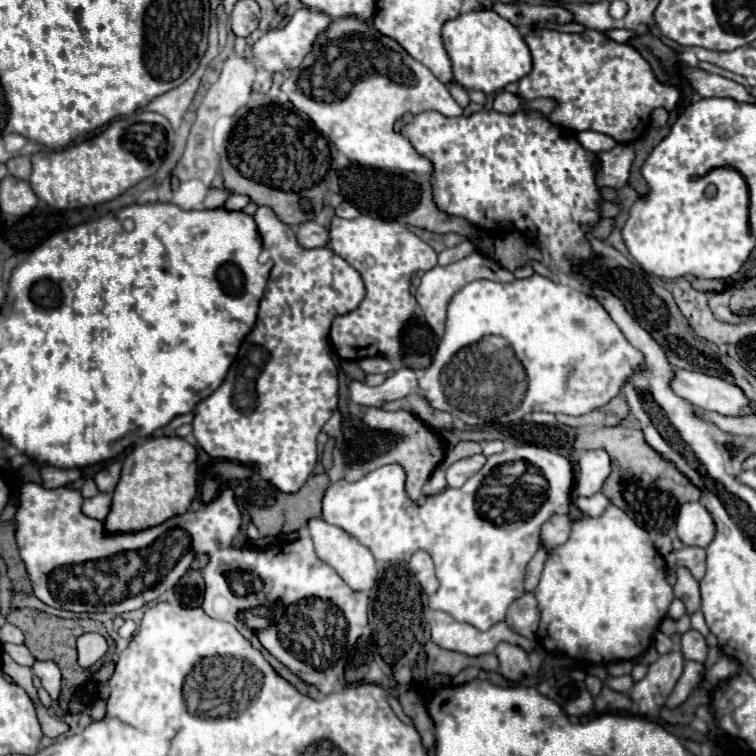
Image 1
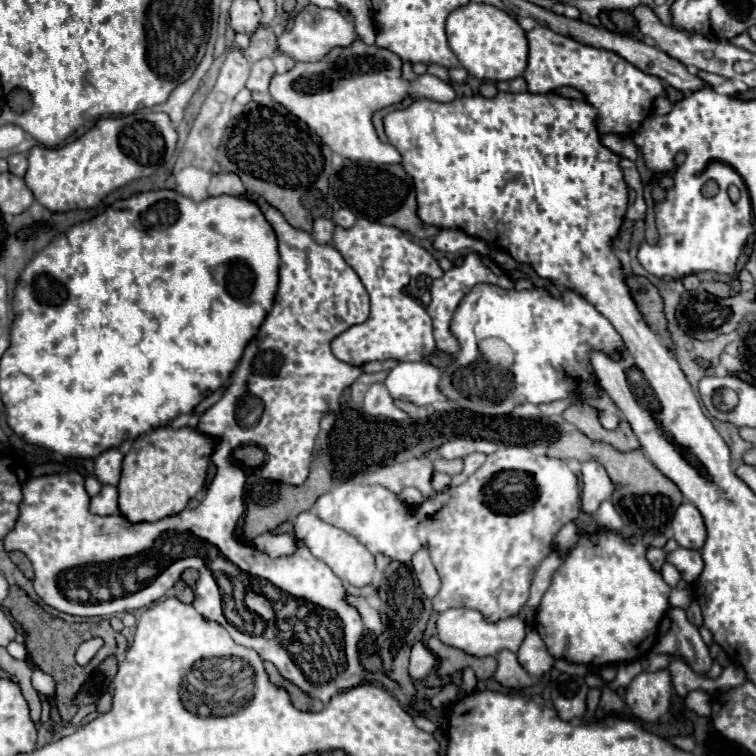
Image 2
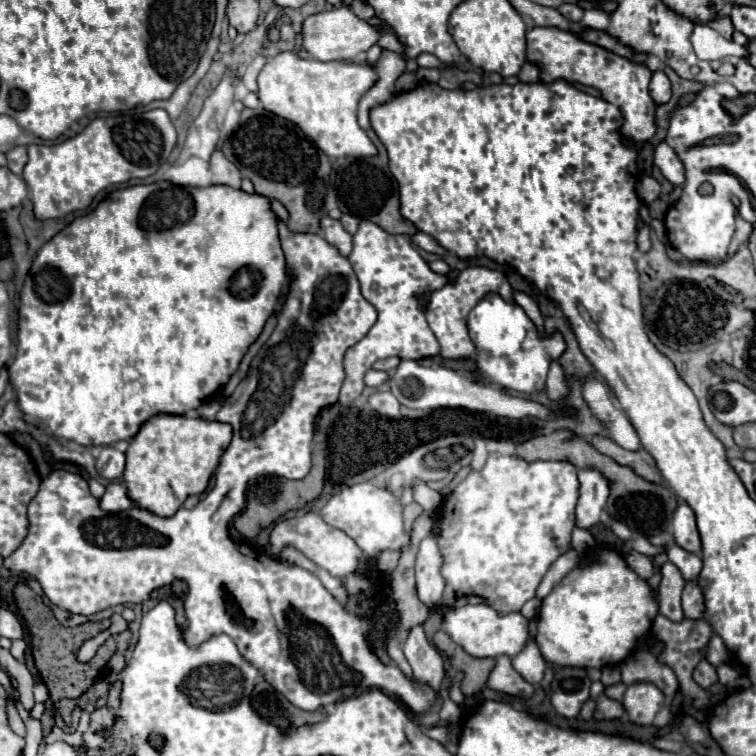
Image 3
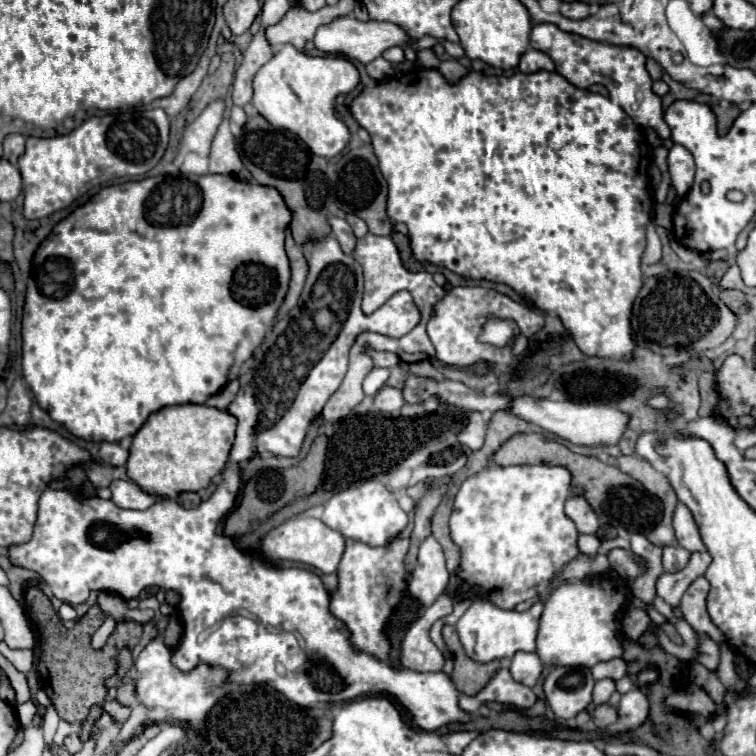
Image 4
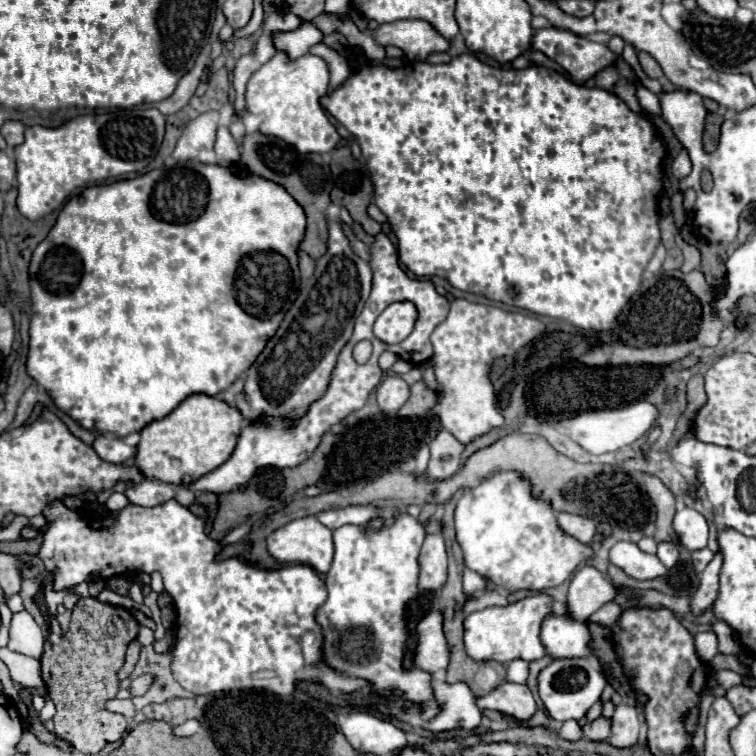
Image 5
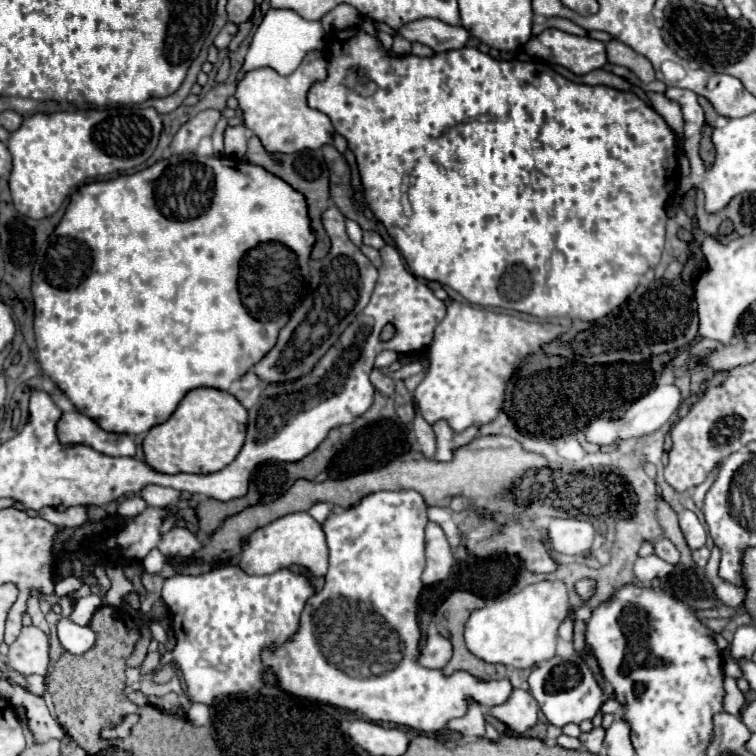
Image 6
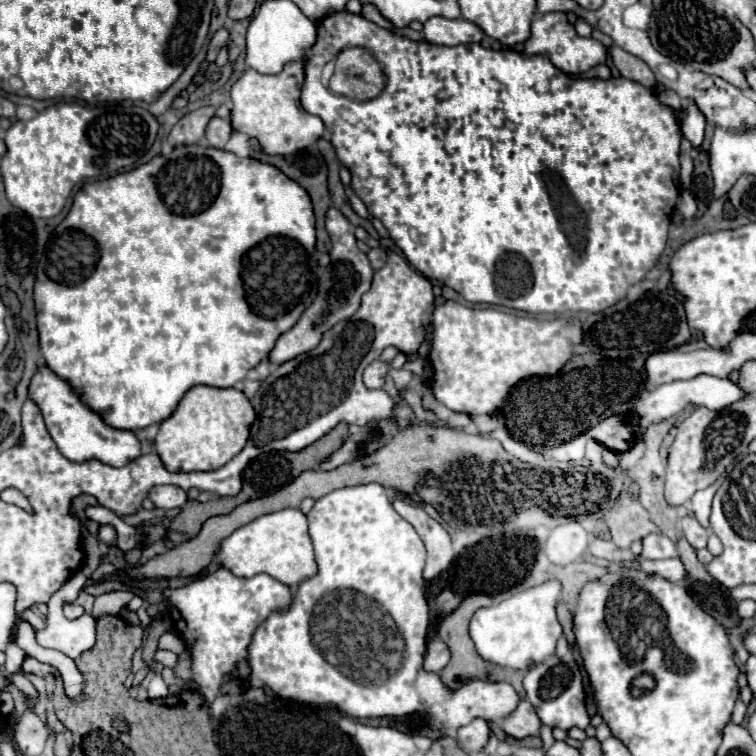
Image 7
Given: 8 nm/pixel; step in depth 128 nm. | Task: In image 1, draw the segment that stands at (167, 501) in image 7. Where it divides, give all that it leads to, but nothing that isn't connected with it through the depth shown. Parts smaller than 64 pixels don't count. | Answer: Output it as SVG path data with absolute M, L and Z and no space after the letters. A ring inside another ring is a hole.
M100 492L96 494L94 498L88 498L84 500L82 504L82 512L90 518L96 518L96 520L104 520L110 512L110 506L112 506L112 494L108 492Z

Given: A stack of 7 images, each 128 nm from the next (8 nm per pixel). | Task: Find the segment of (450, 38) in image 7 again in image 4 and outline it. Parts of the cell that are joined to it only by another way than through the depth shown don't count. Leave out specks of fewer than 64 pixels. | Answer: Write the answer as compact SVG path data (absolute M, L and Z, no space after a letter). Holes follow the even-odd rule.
M338 18L328 26L320 26L316 36L314 36L314 44L318 50L324 52L332 52L332 54L344 54L348 58L356 58L362 64L370 64L372 60L376 60L378 56L382 56L384 50L392 48L392 46L408 46L414 40L410 38L410 34L392 22L360 22L356 18ZM424 48L424 50L416 50L416 64L424 66L424 68L438 68L440 58L436 56L436 52L432 48Z

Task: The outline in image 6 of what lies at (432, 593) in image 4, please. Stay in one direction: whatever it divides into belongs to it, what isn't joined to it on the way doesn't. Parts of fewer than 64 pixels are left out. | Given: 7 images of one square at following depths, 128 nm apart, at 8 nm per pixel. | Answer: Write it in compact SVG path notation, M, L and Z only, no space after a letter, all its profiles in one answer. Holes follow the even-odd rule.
M436 522L426 524L426 568L422 574L424 584L440 582L452 568L452 548L444 530Z

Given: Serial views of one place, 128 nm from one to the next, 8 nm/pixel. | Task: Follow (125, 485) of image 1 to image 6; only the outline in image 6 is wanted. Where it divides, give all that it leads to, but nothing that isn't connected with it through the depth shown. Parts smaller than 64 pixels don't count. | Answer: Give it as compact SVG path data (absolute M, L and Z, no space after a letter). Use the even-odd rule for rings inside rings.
M194 388L182 398L164 424L158 424L148 432L142 448L146 462L158 472L210 474L226 468L238 456L246 440L246 428L248 412L232 394L216 388Z

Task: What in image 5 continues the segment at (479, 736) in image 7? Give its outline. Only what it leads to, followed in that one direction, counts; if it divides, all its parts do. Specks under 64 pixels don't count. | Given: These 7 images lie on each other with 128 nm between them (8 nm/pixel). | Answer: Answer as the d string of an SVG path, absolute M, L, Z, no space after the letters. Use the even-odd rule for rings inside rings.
M434 680L434 692L436 700L442 704L440 716L436 720L424 724L430 732L444 732L444 730L456 730L466 728L474 730L480 726L482 710L476 706L476 696L472 696L472 690L464 684L446 684L442 680Z

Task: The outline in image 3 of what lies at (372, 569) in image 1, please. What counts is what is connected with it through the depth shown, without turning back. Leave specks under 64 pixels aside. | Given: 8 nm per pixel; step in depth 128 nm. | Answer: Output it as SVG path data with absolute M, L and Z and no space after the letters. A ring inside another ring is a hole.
M306 512L306 514L296 516L296 518L286 518L274 526L270 540L268 540L268 546L266 546L266 552L274 558L280 558L280 554L286 546L300 550L308 560L316 562L318 566L322 566L324 570L328 570L336 578L342 578L346 574L356 572L358 566L364 564L364 558L366 558L366 554L356 546L356 542L350 536L346 536L338 528L328 526L316 512Z

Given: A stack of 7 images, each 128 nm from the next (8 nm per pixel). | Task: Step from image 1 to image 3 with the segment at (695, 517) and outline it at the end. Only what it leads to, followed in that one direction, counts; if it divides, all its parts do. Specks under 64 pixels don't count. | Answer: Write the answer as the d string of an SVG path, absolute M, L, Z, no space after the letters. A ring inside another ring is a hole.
M686 502L678 504L678 508L674 510L672 534L674 534L674 540L678 546L682 546L684 550L688 550L692 554L700 554L700 536L698 536L694 512Z

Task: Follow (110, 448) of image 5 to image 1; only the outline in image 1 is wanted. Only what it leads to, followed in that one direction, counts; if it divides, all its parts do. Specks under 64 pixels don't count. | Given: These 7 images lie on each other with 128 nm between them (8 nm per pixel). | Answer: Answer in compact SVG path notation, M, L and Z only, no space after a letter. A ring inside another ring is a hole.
M114 460L114 462L110 462L108 466L104 466L100 472L96 472L94 482L96 482L98 490L100 490L100 492L112 492L114 486L118 484L120 470L122 470L122 462L120 462L120 460Z

